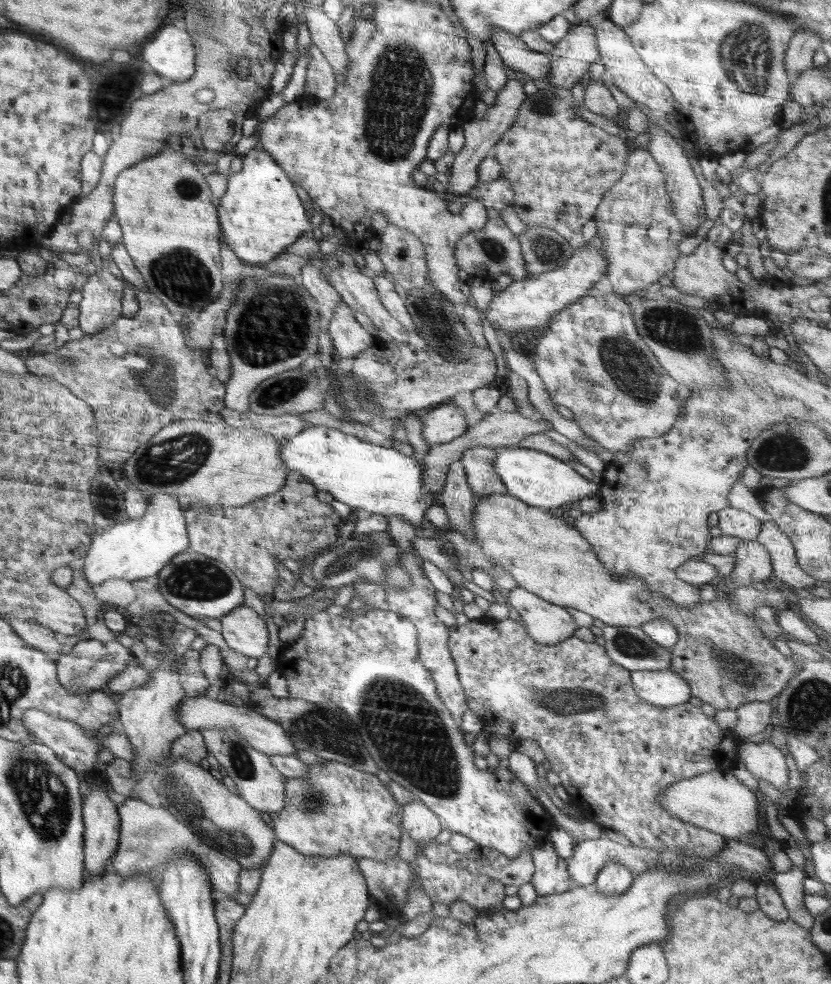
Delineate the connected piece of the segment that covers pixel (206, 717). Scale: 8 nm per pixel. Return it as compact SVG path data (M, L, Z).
M205 695L200 697L188 697L177 708L177 719L186 731L202 731L205 728L233 728L249 742L256 750L268 755L294 755L297 748L288 739L282 726L277 722L251 711L246 706L234 706L218 700L210 700Z

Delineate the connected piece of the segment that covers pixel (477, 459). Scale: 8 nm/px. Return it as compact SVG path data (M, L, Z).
M475 446L466 450L462 455L461 464L467 475L467 484L475 496L475 500L482 500L494 494L507 494L507 489L502 480L498 478L492 468L496 459L496 452L492 448L485 446Z

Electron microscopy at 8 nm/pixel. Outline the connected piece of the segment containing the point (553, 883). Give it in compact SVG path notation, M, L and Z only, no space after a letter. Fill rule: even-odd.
M550 838L535 846L531 850L531 857L535 871L530 884L534 885L539 897L568 891L571 876L567 861L556 852Z

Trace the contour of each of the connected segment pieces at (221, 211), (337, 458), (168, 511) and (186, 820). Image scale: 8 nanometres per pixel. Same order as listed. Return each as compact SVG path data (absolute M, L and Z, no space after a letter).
M255 147L243 156L243 165L239 172L230 173L227 180L227 189L217 206L217 216L223 233L223 240L225 240L224 244L227 244L246 266L260 266L275 260L279 254L282 254L290 245L294 244L302 233L311 230L313 227L308 222L309 218L305 211L302 200L296 193L293 182L289 179L285 170L278 166L269 152L260 147Z
M314 426L301 430L298 434L283 440L280 459L289 472L298 472L308 479L318 491L328 492L336 501L358 508L363 513L401 516L414 528L419 528L425 519L425 511L434 504L440 504L440 493L424 492L424 462L418 462L413 456L406 456L388 444L375 445L362 441L353 435L342 433L332 426Z
M166 494L154 495L148 500L144 517L126 520L94 536L90 550L79 562L92 588L110 578L133 581L157 575L176 554L184 552L189 547L185 507L182 499Z
M177 758L165 769L162 782L168 782L168 788L156 788L156 792L164 796L166 804L162 806L178 822L190 827L208 846L239 862L242 869L258 869L269 859L275 832L262 821L258 810L252 808L240 795L233 794L222 781L210 774L210 770L185 758Z

